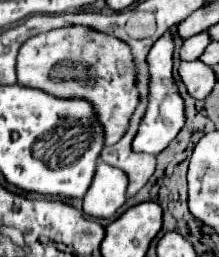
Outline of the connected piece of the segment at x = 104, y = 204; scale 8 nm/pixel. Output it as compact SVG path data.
M98 163L92 187L84 195L84 213L90 217L112 217L126 203L128 175L106 163Z

